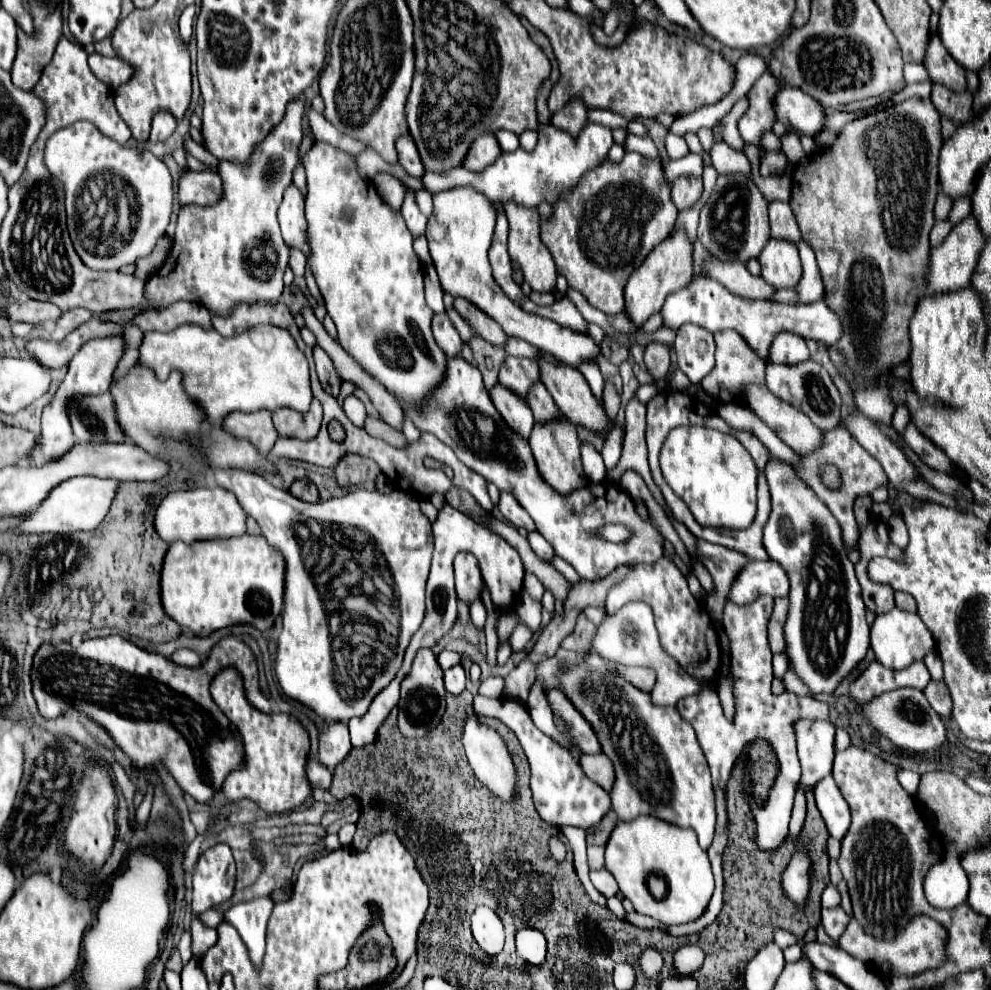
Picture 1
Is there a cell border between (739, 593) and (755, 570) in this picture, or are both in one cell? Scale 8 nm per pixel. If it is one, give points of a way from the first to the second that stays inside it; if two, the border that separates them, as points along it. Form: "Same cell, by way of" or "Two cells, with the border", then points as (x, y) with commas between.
Same cell, by way of (748, 581)

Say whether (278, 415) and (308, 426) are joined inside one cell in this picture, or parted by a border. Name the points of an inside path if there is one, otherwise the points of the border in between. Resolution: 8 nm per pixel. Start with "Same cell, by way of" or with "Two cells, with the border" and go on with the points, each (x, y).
Same cell, by way of (308, 428)

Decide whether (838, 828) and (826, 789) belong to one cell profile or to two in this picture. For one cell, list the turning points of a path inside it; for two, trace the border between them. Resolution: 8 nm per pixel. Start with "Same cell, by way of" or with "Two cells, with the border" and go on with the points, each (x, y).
Same cell, by way of (830, 809)

